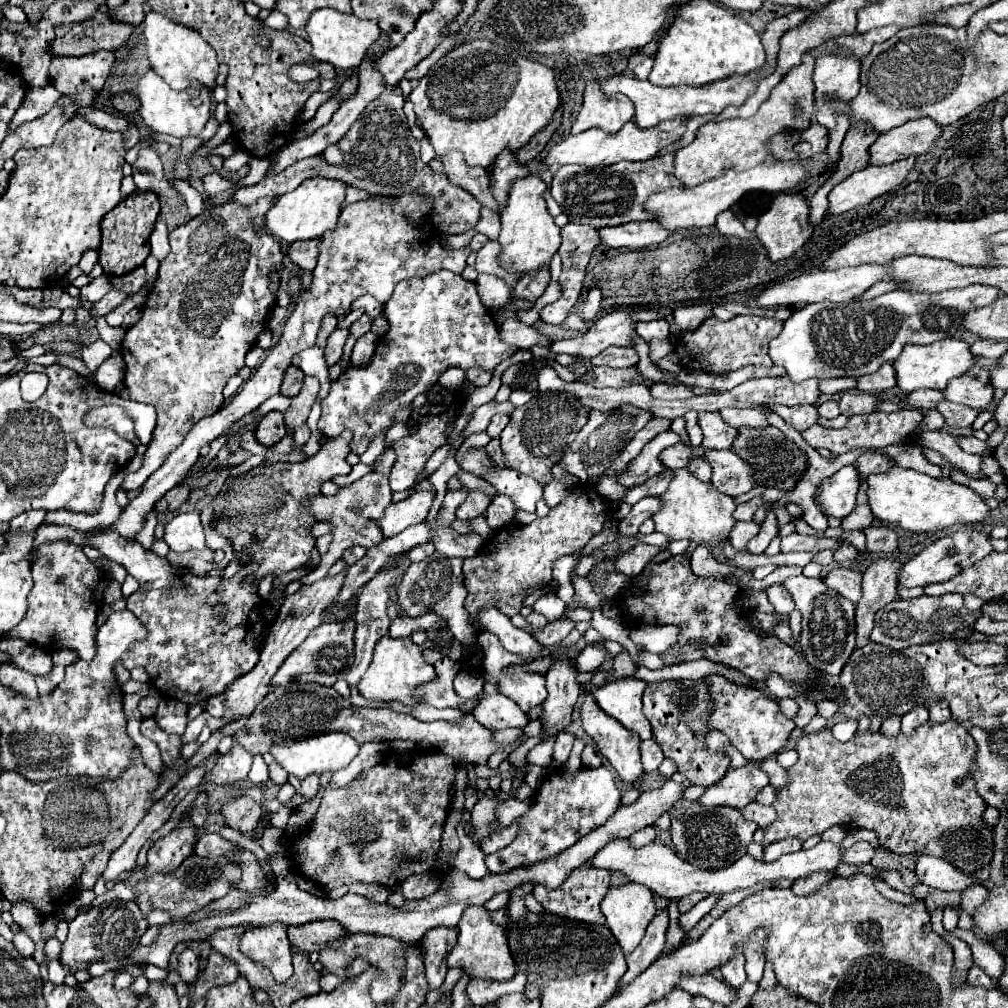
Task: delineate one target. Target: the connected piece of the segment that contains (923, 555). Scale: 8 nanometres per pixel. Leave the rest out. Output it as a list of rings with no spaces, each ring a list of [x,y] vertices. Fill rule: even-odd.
[[[957,530],[953,534],[947,534],[943,538],[939,538],[937,542],[929,544],[925,550],[921,550],[917,556],[913,556],[911,560],[907,560],[897,576],[897,586],[901,588],[915,588],[915,586],[927,586],[933,582],[943,582],[943,580],[951,580],[953,576],[957,576],[963,568],[973,566],[975,562],[979,562],[981,558],[985,558],[989,552],[993,552],[993,546],[989,544],[989,536],[977,530]]]

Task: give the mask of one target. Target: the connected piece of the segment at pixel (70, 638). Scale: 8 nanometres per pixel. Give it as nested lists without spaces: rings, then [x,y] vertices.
[[[61,540],[55,544],[45,544],[37,548],[37,558],[33,560],[33,590],[29,592],[29,610],[23,618],[23,622],[19,626],[15,626],[7,638],[23,638],[27,642],[37,642],[39,648],[49,648],[51,640],[53,640],[53,650],[55,648],[71,648],[79,654],[79,658],[89,660],[95,654],[95,636],[97,636],[97,626],[95,626],[95,618],[97,618],[97,610],[103,604],[103,590],[109,582],[109,574],[99,566],[95,568],[93,562],[81,552],[79,546]]]

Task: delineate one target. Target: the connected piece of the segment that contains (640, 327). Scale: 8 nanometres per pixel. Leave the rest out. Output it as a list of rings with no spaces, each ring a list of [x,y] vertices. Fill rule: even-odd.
[[[663,318],[651,320],[651,322],[637,322],[637,334],[641,338],[645,338],[647,342],[653,338],[667,338],[669,336],[669,324]]]

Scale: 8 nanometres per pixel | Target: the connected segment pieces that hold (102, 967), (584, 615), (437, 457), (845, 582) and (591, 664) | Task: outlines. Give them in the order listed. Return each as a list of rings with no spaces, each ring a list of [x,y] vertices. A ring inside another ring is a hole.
[[[113,960],[111,962],[96,962],[93,965],[89,966],[87,970],[92,977],[97,977],[103,975],[109,970],[116,968],[120,964],[121,961],[119,960]]]
[[[584,608],[565,610],[564,617],[569,618],[574,622],[590,621],[592,618],[592,612]]]
[[[445,444],[443,448],[439,448],[429,460],[427,460],[427,464],[425,464],[425,468],[429,470],[429,472],[435,472],[441,464],[443,464],[443,460],[445,460],[445,456],[447,456],[447,450],[449,450],[449,444]]]
[[[839,566],[839,568],[829,570],[829,574],[823,580],[829,588],[837,590],[851,602],[857,602],[861,598],[861,572]]]
[[[597,644],[587,646],[579,656],[573,658],[573,666],[577,666],[577,672],[595,672],[605,662],[605,650]]]

